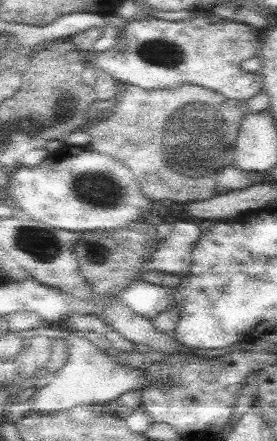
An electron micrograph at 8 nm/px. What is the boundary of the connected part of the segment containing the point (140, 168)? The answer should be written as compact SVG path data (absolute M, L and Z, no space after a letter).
M122 85L118 102L109 118L102 119L88 128L90 146L103 155L109 155L127 166L140 184L142 193L155 202L168 198L175 204L185 204L211 198L219 174L234 162L234 151L243 117L249 102L233 101L201 86L183 85L179 89L144 90L139 86Z

